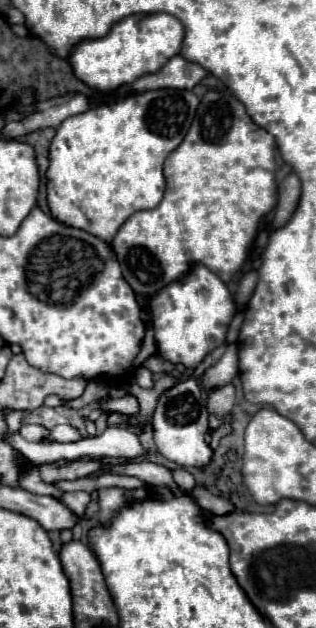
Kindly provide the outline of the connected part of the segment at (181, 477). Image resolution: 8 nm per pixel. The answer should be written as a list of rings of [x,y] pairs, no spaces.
[[[176,469],[172,472],[173,479],[183,489],[185,492],[192,491],[193,487],[195,486],[195,479],[193,476],[185,471],[184,469]]]

